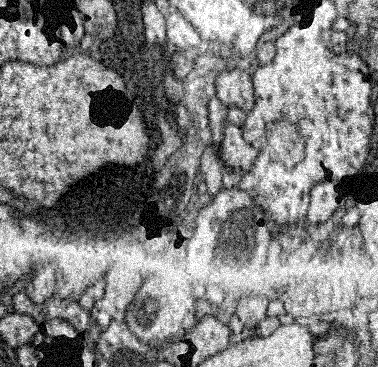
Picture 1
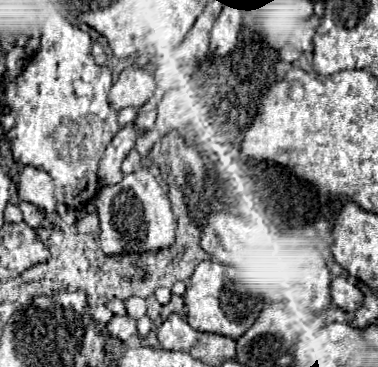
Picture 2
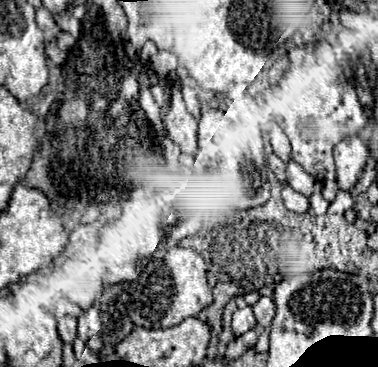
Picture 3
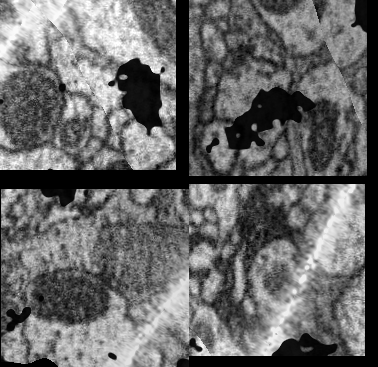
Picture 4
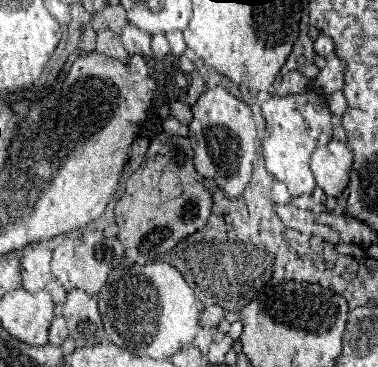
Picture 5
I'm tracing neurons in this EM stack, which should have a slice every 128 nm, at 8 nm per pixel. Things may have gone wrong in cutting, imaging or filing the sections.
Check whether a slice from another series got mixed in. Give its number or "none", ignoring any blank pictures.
none

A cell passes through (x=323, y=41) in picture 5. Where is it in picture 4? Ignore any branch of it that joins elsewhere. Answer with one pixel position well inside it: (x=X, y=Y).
(x=219, y=9)

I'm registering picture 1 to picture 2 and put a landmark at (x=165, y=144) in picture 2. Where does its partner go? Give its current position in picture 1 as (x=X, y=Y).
(x=198, y=153)

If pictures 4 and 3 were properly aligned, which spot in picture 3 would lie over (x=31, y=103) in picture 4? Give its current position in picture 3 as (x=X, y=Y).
(x=145, y=284)

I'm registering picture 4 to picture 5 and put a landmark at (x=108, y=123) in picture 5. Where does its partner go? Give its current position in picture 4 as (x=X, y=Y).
(x=270, y=301)

